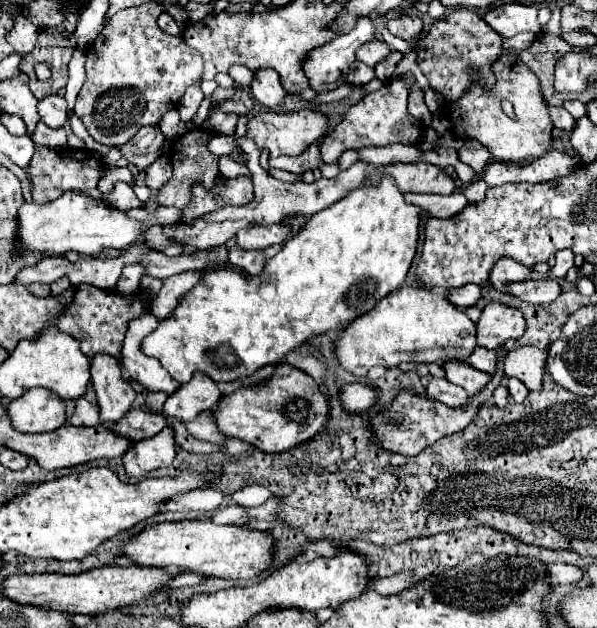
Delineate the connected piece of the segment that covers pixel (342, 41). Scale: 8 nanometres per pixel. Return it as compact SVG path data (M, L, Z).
M359 19L355 29L339 35L325 45L315 47L303 59L303 69L313 91L333 91L341 87L341 75L349 71L355 51L375 35L375 25L369 19Z

